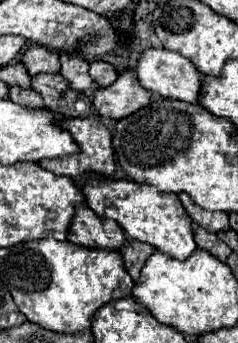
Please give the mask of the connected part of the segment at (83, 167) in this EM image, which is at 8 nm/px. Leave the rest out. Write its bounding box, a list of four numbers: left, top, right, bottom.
[43,118,115,176]

